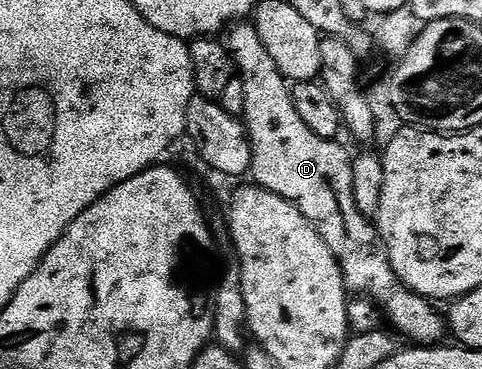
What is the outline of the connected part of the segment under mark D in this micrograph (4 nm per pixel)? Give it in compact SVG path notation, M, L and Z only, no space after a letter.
M236 23L227 30L226 44L228 54L232 57L235 72L244 79L246 91L246 107L242 118L247 129L249 143L252 145L251 176L255 184L263 189L269 189L271 193L277 193L282 199L286 199L322 235L326 247L330 247L332 254L340 262L340 270L344 276L344 287L349 294L363 295L368 298L382 314L383 320L401 338L407 339L416 345L439 345L446 337L446 317L443 312L427 297L419 297L417 293L407 289L396 277L388 262L388 249L384 240L380 238L380 231L369 218L358 211L358 205L354 203L354 179L352 178L352 157L350 153L340 146L339 140L331 141L322 139L302 123L298 111L294 111L294 99L289 82L278 71L278 63L274 63L270 51L266 51L262 39L258 39L258 31L255 24Z

